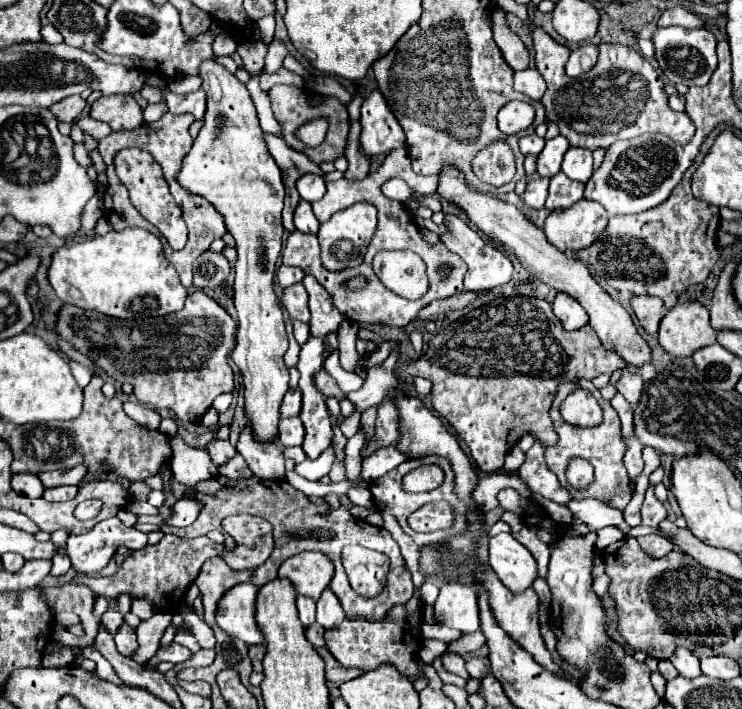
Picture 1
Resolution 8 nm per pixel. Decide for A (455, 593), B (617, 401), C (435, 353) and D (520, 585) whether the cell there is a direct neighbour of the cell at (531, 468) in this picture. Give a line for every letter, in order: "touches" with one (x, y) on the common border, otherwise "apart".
A: apart
B: apart
C: touches (540, 444)
D: apart

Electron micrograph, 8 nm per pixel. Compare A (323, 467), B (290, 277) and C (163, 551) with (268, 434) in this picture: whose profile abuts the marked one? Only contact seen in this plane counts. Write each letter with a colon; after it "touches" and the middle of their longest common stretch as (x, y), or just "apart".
A: apart
B: touches (274, 273)
C: apart

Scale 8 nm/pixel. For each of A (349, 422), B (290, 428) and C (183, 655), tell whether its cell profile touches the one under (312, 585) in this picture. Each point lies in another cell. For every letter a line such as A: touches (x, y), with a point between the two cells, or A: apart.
A: apart
B: apart
C: apart

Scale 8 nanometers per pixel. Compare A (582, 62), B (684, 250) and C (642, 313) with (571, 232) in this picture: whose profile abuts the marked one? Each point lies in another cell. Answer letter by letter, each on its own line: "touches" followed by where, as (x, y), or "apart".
A: apart
B: touches (595, 239)
C: apart

